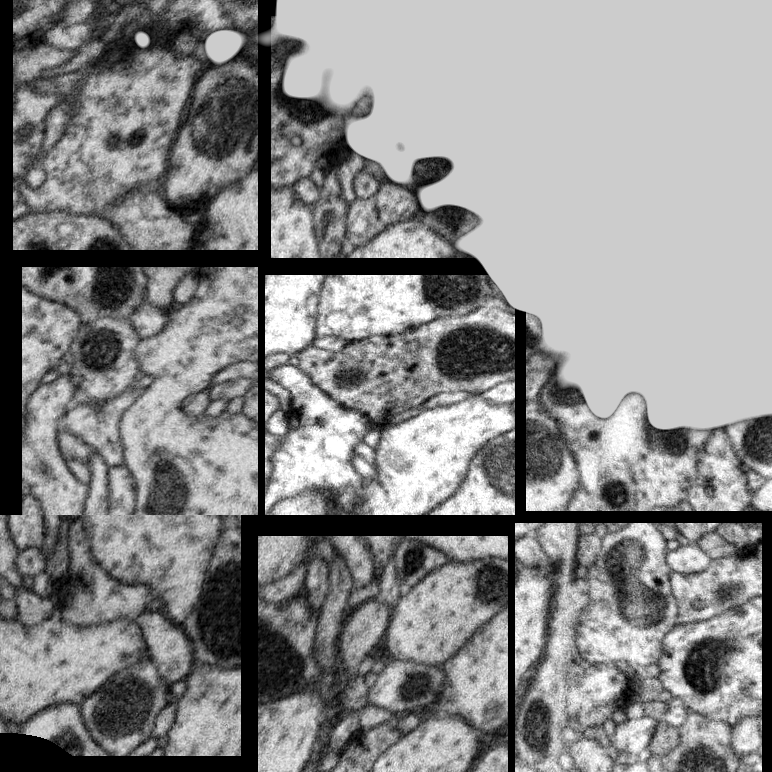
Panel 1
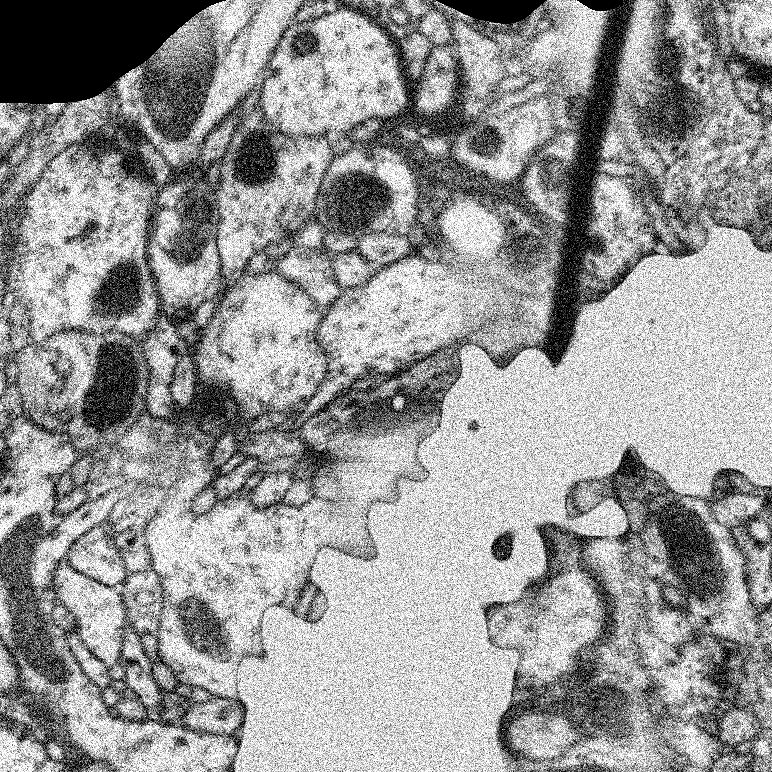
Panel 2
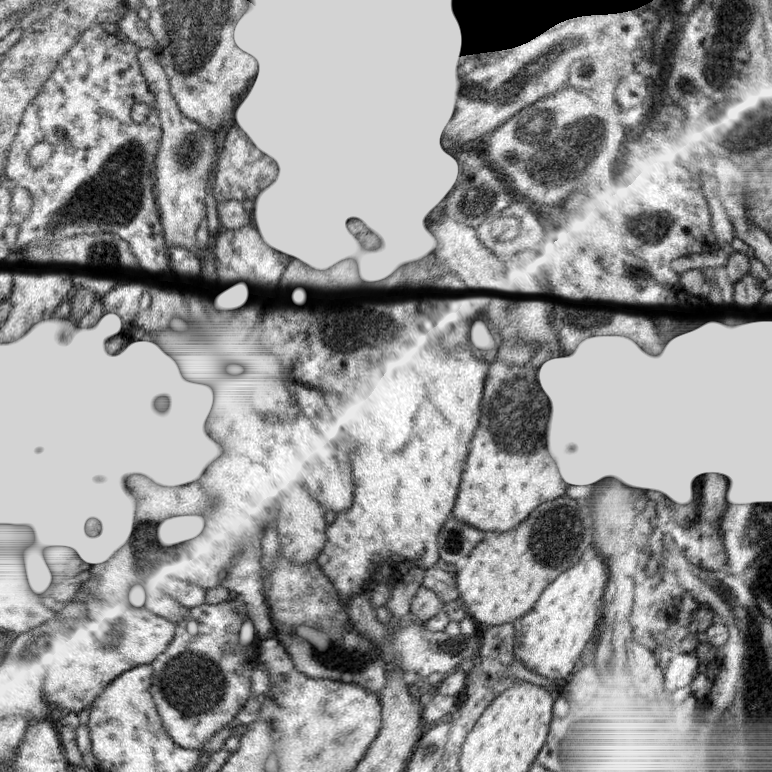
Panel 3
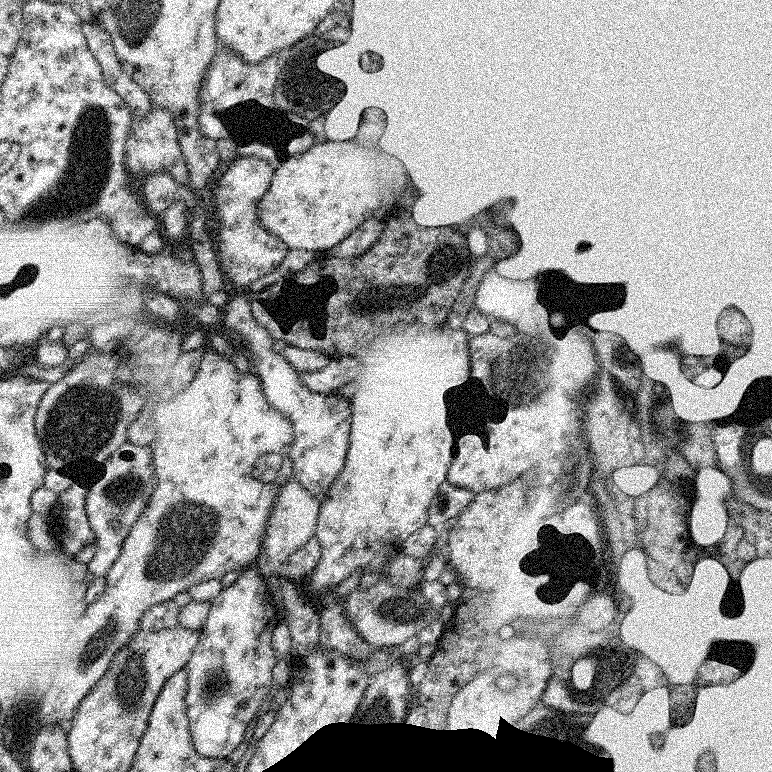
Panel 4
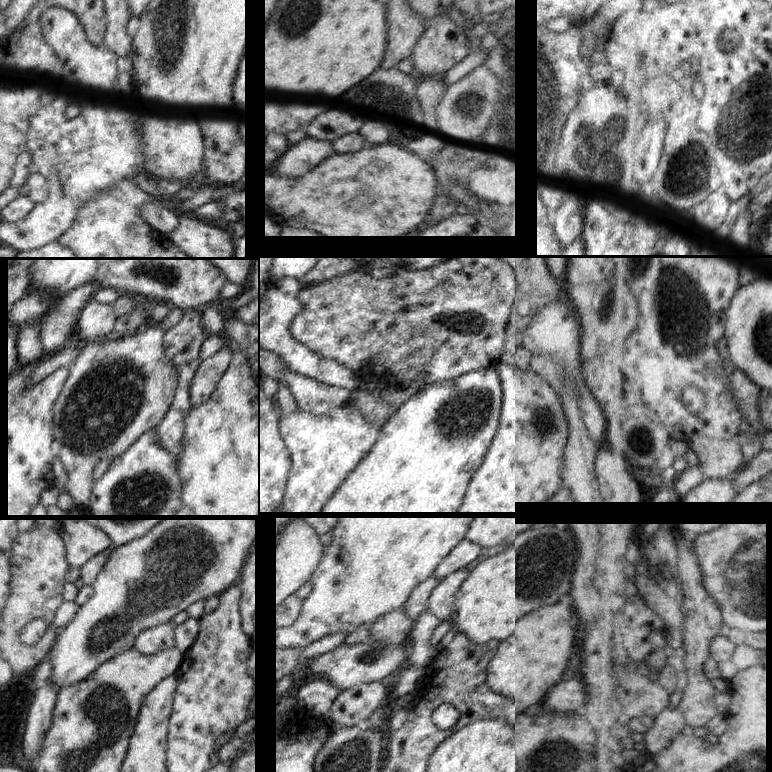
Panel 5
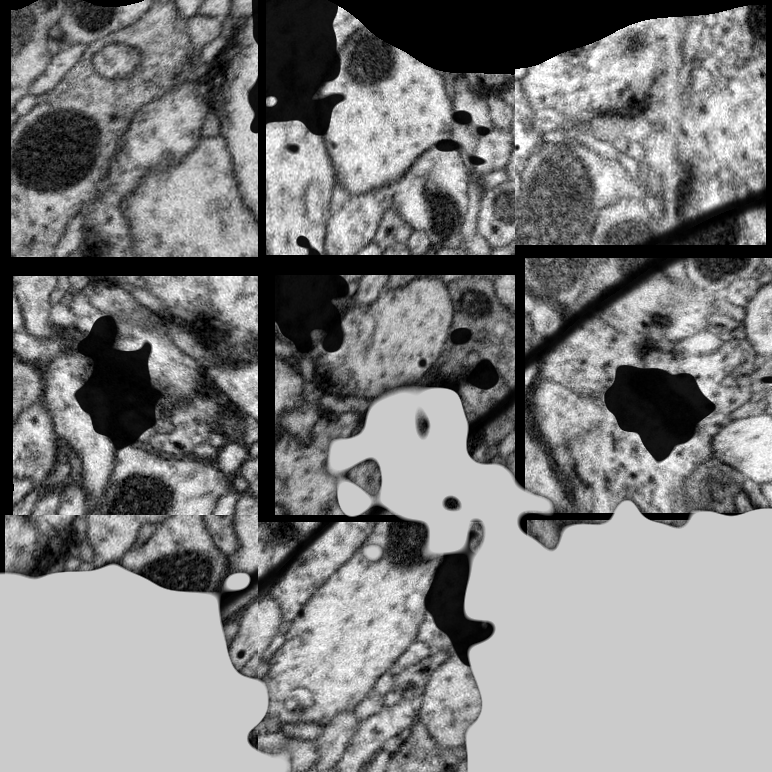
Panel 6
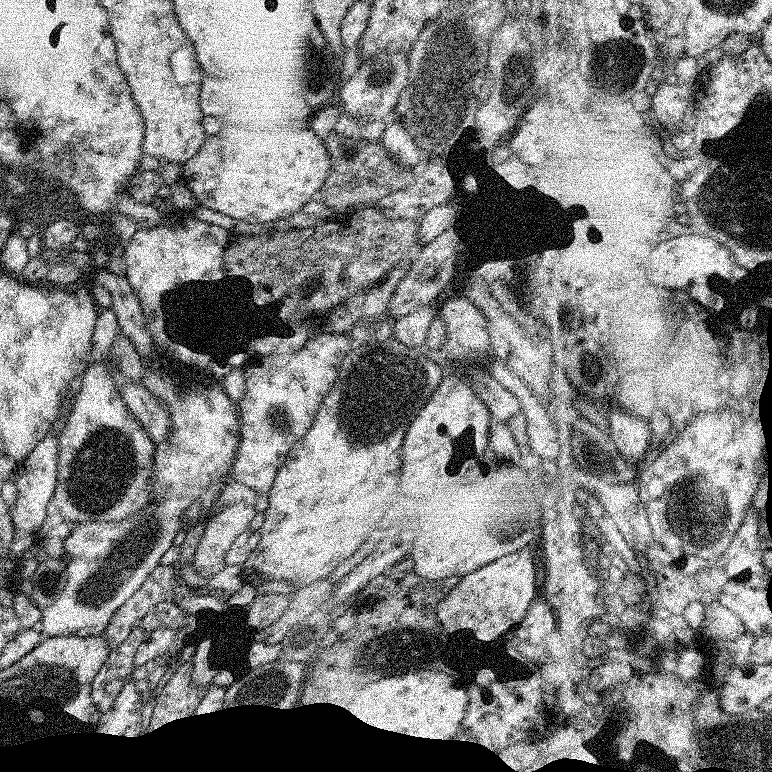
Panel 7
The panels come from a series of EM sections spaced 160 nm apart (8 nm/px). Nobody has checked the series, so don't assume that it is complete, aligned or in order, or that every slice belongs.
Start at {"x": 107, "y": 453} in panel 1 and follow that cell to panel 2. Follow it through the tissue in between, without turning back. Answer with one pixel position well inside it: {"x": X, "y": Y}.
{"x": 131, "y": 515}

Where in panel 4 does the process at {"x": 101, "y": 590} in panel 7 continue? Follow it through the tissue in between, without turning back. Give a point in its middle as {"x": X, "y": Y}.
{"x": 207, "y": 438}

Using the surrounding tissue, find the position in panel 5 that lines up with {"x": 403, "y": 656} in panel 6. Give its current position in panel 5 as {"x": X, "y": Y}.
{"x": 443, "y": 568}

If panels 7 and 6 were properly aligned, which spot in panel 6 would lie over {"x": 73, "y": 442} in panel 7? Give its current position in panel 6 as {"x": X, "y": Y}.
{"x": 163, "y": 555}

